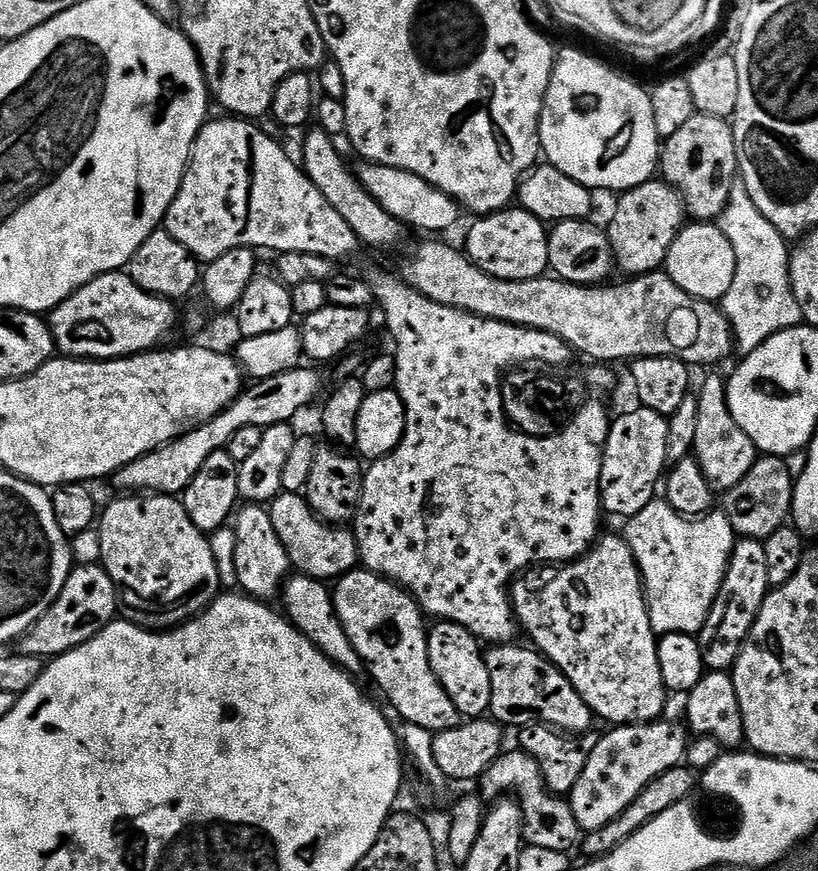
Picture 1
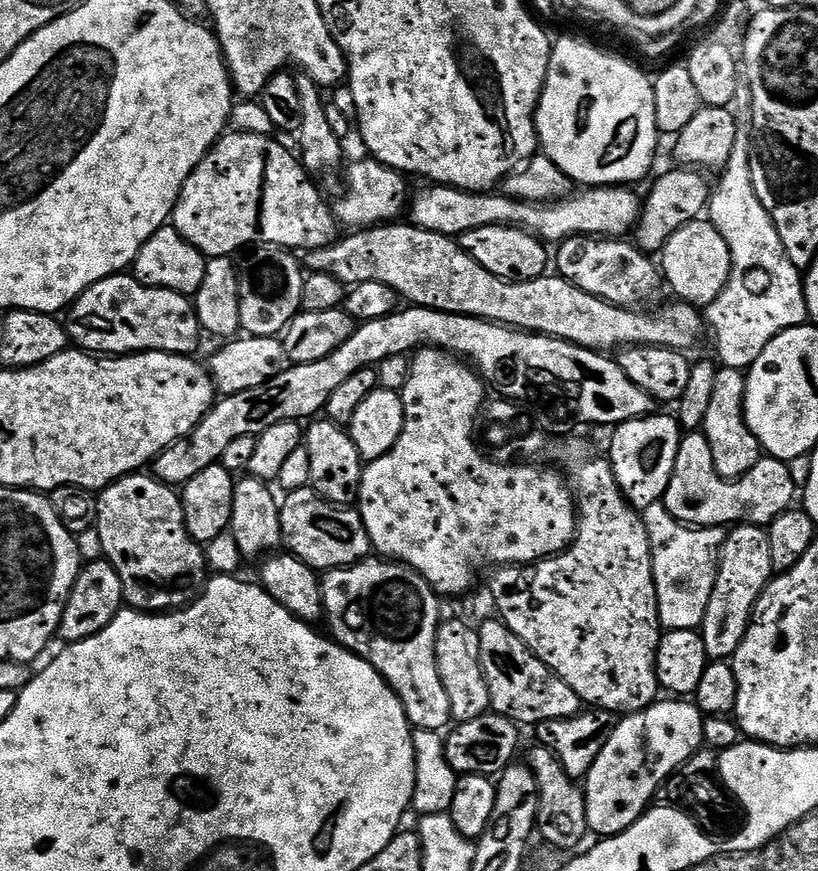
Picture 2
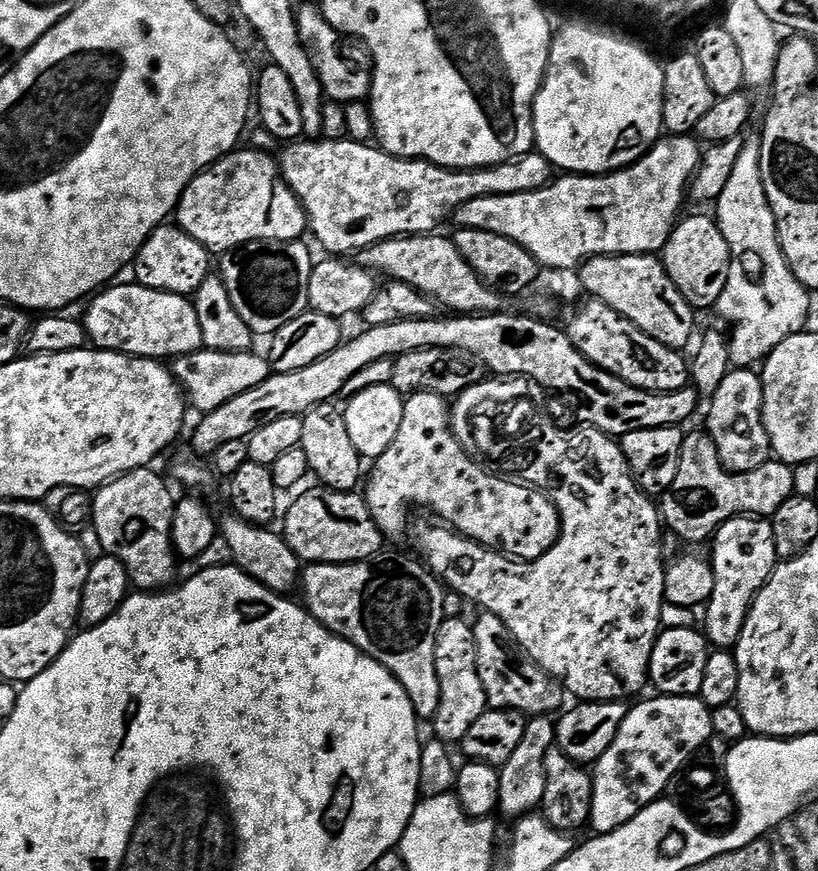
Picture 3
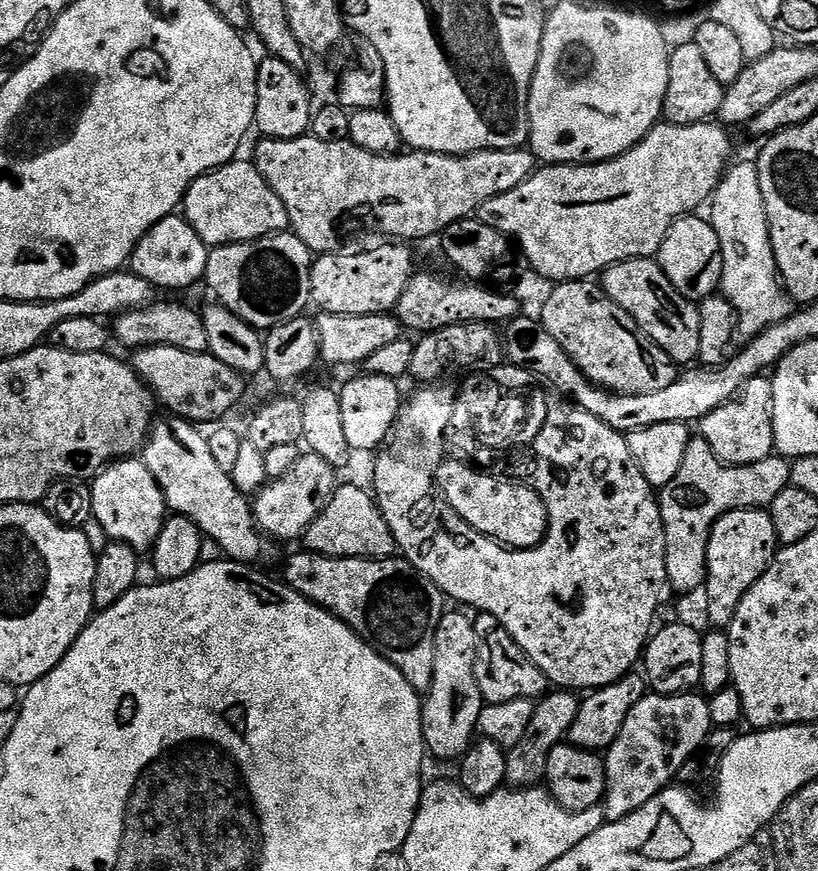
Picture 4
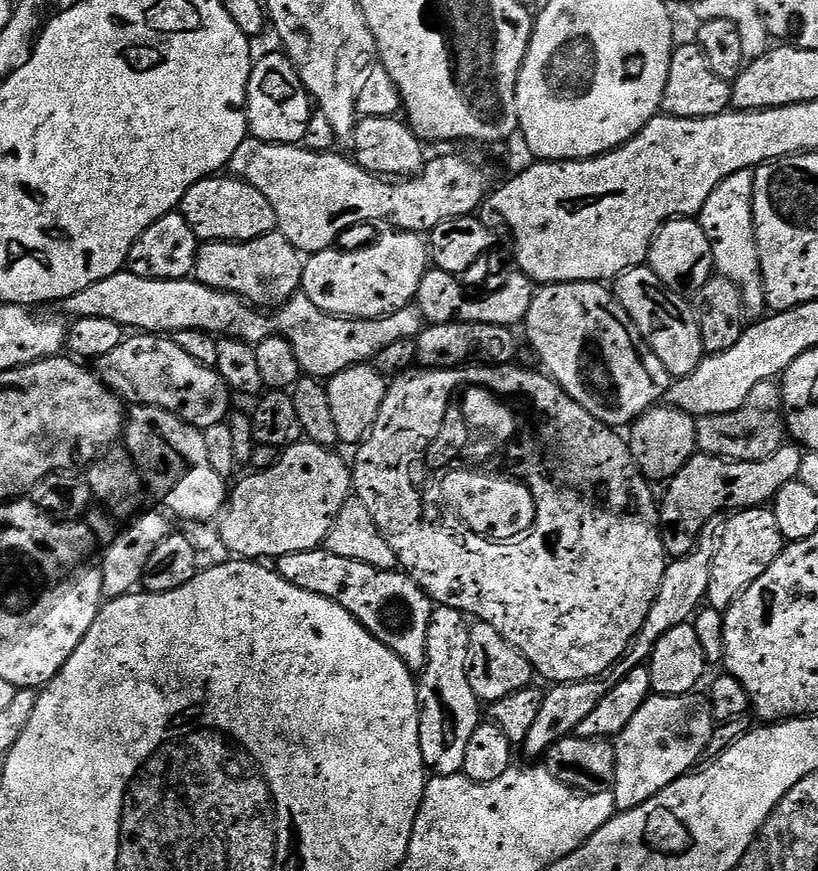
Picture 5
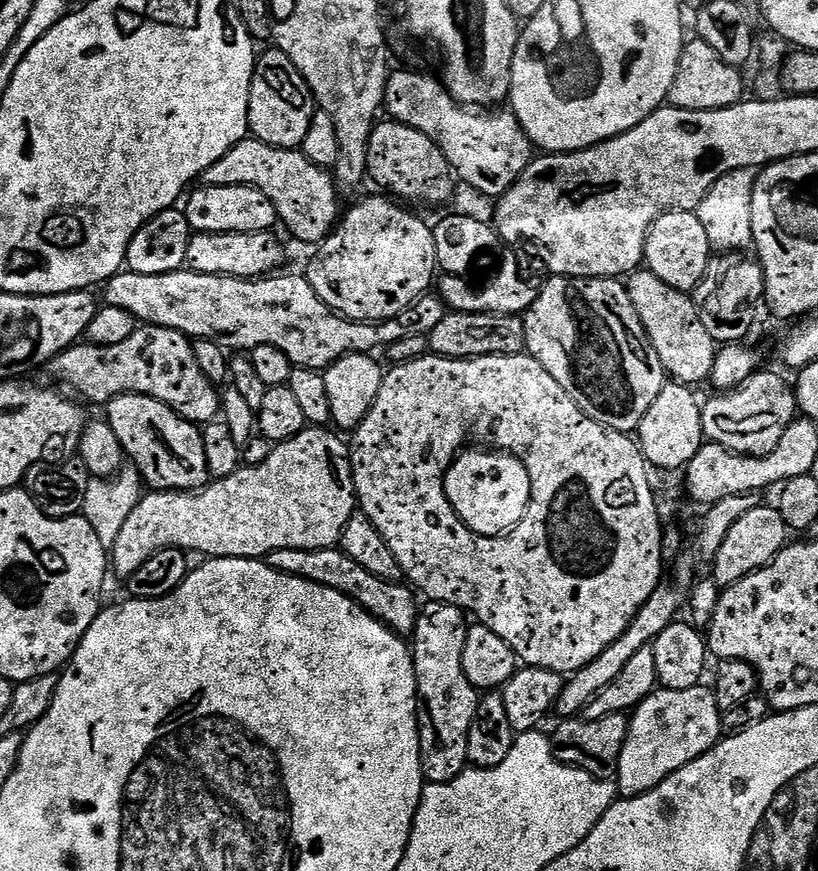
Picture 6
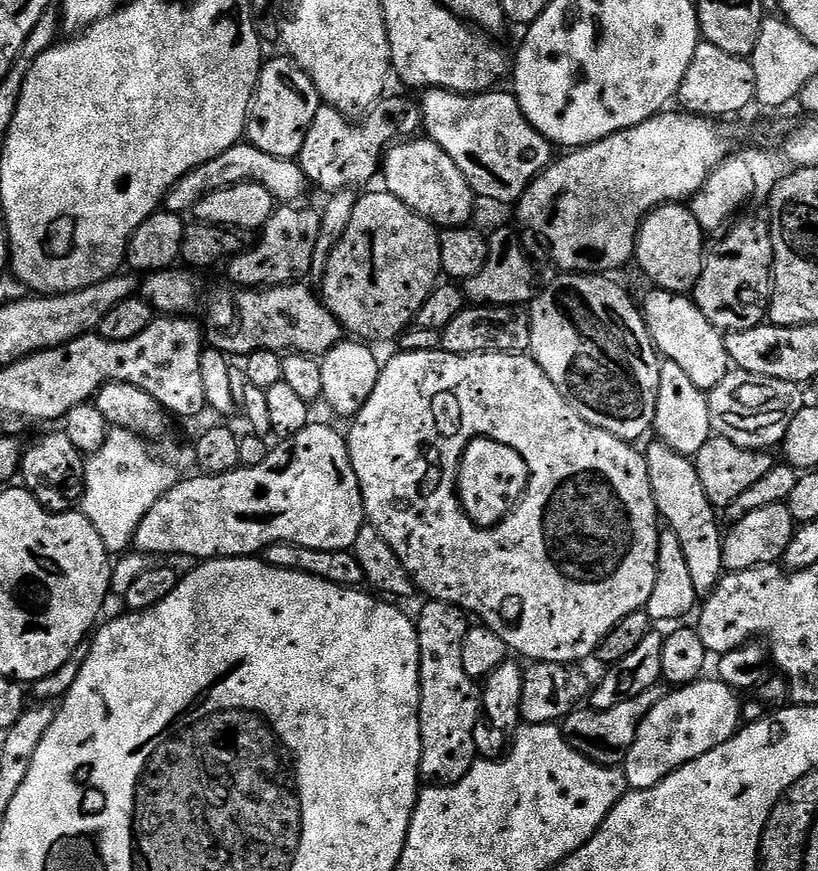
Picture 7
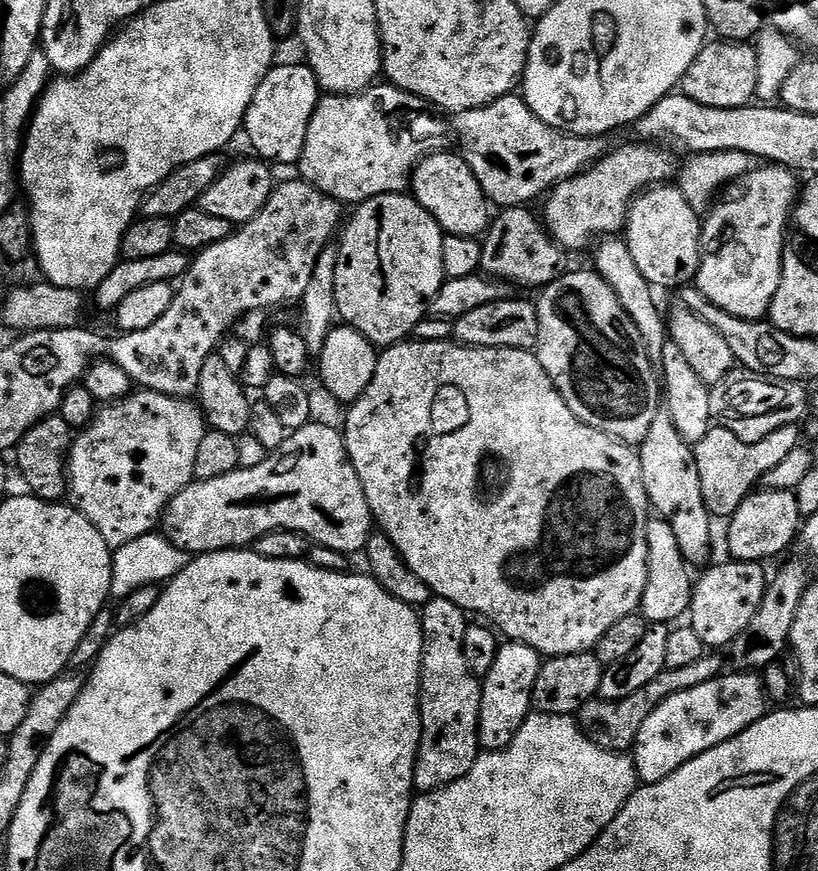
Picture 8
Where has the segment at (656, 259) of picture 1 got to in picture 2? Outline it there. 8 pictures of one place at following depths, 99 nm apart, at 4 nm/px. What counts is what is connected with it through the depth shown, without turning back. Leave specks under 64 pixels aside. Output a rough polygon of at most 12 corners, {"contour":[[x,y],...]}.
{"contour":[[676,166],[643,201],[634,243],[663,253],[682,226],[705,215],[710,180]]}

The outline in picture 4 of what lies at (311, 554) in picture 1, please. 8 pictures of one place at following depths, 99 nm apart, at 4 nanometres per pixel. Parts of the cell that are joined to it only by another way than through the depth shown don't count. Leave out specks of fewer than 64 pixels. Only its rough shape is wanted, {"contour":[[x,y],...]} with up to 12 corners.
{"contour":[[341,483],[304,531],[307,551],[387,560],[398,552],[373,493]]}

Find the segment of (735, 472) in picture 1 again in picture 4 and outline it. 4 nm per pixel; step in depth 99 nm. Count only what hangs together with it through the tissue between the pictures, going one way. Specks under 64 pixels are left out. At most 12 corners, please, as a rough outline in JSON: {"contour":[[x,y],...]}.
{"contour":[[771,379],[699,421],[723,464],[753,464],[776,443]]}

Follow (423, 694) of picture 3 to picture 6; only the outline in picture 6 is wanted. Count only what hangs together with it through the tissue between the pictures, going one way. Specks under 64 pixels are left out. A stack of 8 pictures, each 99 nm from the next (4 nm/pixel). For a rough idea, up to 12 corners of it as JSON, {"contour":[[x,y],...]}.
{"contour":[[339,547],[283,548],[266,562],[351,596],[397,634],[416,631],[407,583],[383,580]]}

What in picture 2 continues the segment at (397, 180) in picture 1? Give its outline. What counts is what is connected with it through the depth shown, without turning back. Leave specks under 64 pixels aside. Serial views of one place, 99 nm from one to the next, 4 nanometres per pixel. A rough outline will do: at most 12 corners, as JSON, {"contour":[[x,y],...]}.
{"contour":[[628,186],[557,204],[492,190],[424,188],[411,223],[453,238],[509,224],[545,242],[624,238],[642,207]]}

